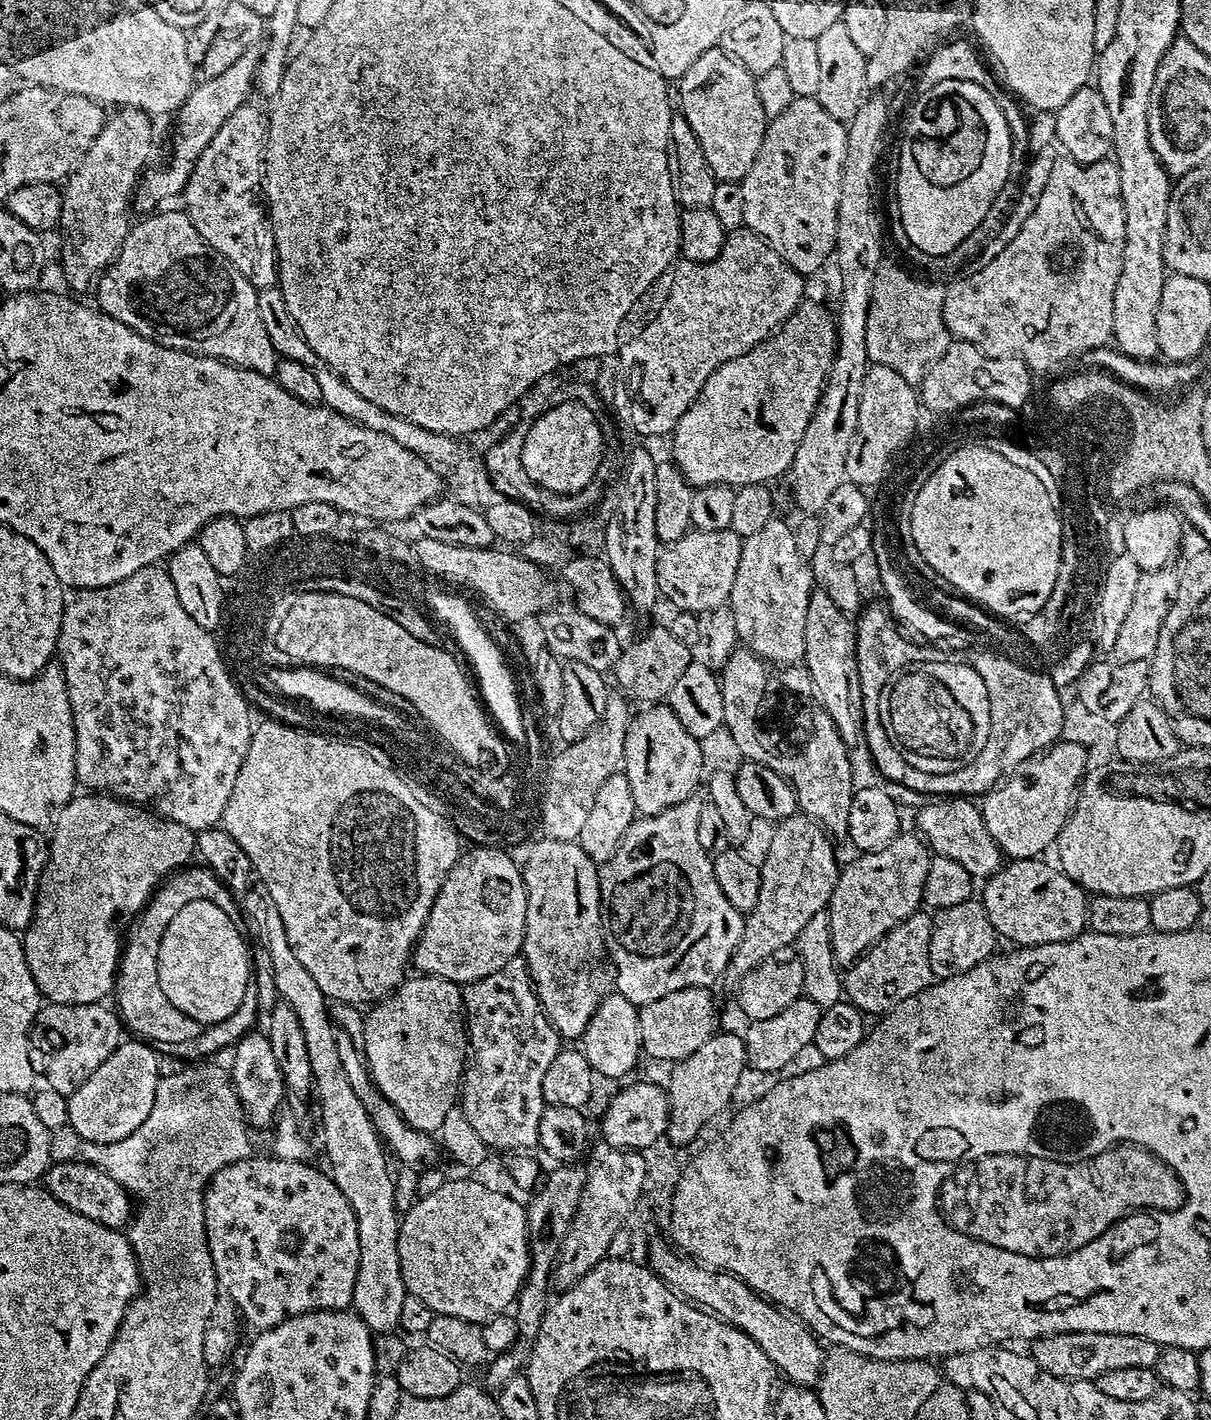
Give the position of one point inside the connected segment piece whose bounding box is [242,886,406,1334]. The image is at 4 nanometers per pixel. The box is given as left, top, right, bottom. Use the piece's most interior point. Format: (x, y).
(357, 1160)

